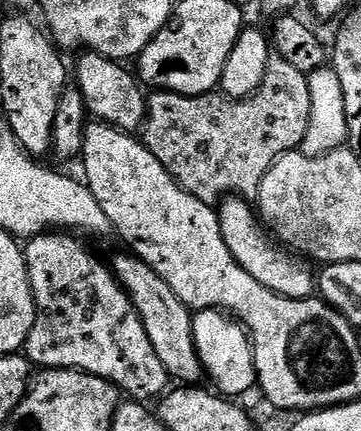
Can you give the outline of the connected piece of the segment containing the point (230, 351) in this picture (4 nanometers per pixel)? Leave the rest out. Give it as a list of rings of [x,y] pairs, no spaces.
[[[201,309],[192,316],[193,341],[197,355],[203,364],[203,372],[216,385],[222,396],[228,399],[239,399],[257,385],[255,375],[255,351],[251,347],[250,336],[240,322],[218,309]]]

